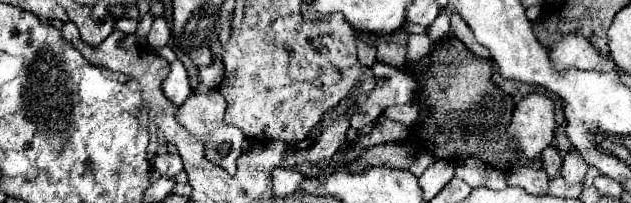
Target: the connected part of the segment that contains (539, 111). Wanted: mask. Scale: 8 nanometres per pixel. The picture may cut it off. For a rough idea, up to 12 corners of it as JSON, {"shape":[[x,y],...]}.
{"shape":[[525,96],[507,128],[529,158],[551,144],[553,102]]}

